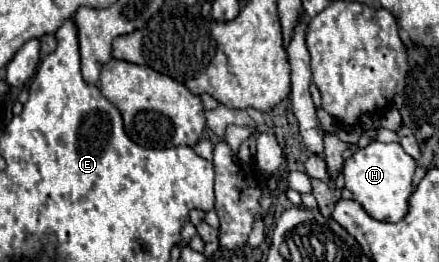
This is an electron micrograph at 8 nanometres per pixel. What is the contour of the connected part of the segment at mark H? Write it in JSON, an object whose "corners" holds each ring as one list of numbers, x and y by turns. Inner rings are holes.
{"corners":[[373,140,369,146,357,150,351,158,345,160,345,188,353,194,353,200,359,202,371,218,383,222,399,222,407,214,407,198,413,192,411,178,415,168,415,160,397,142,383,144]]}

